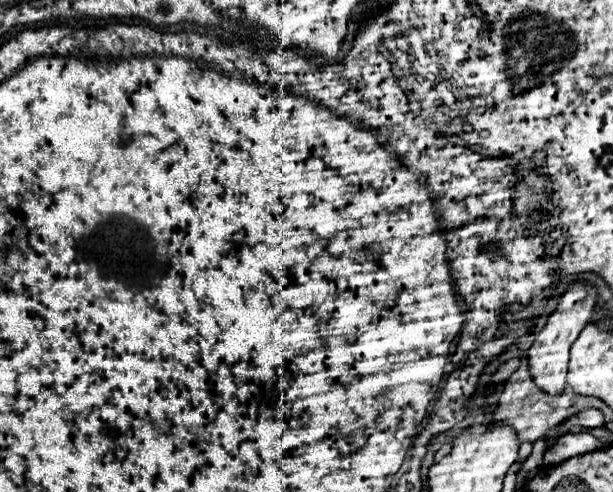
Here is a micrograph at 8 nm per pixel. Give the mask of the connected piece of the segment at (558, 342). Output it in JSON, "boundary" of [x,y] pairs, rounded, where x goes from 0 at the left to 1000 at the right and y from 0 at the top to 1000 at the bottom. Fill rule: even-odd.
{"boundary":[[[938,573],[928,581],[928,589],[915,602],[915,614],[909,622],[909,634],[902,634],[892,650],[892,663],[883,671],[869,703],[860,711],[860,736],[863,756],[879,793],[889,801],[915,801],[922,793],[922,764],[925,764],[925,740],[928,740],[928,707],[941,691],[945,675],[954,667],[967,638],[967,622],[974,610],[974,593],[964,577]]]}

